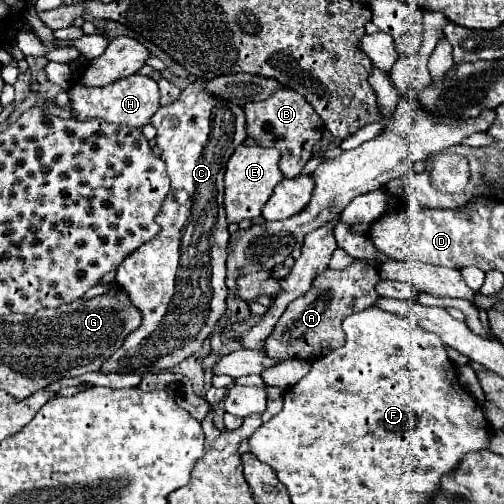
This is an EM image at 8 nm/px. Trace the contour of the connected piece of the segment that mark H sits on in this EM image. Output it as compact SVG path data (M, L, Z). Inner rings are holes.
M82 74L72 82L70 90L70 110L76 120L94 120L94 118L104 118L110 124L116 126L130 126L142 130L146 124L150 124L150 118L158 112L160 108L160 88L158 82L150 76L134 74L124 80L116 80L106 86L86 86L82 84Z

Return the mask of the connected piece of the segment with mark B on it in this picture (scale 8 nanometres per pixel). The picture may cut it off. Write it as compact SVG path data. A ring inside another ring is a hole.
M282 88L282 90L276 90L270 98L262 100L262 102L248 102L244 106L244 114L246 114L248 136L252 140L256 140L258 146L276 148L282 154L280 170L282 170L284 178L300 176L302 168L312 158L314 144L320 140L322 130L324 130L320 116L306 102L306 98L298 92Z

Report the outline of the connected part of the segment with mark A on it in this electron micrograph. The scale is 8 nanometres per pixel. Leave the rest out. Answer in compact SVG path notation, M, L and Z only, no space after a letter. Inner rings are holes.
M354 258L354 262L344 270L324 270L302 298L288 304L272 334L266 338L266 354L272 358L302 358L318 360L324 354L344 346L346 336L340 322L352 314L374 304L378 298L374 286L378 282L376 266L368 264L364 258Z

